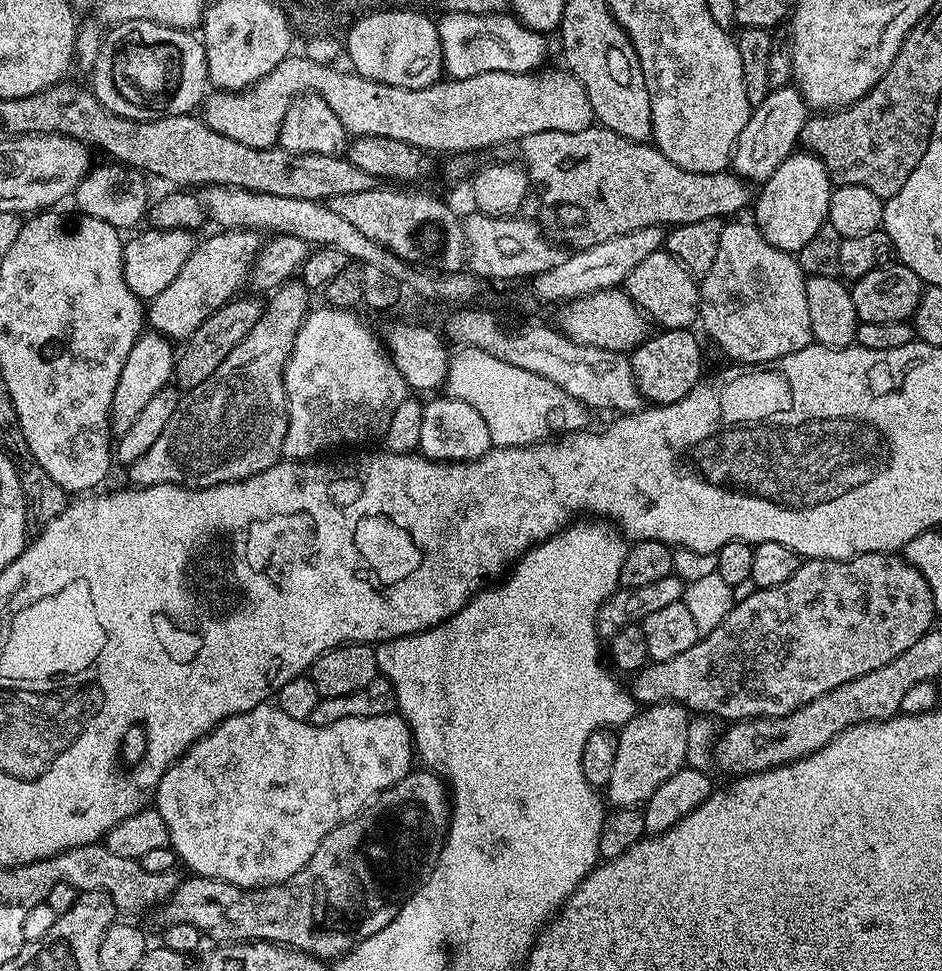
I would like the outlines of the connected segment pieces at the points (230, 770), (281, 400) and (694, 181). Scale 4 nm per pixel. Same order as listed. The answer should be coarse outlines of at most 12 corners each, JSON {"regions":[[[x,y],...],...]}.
{"regions":[[[275,703],[175,760],[189,873],[286,882],[413,768],[399,714]],[[310,289],[254,330],[142,458],[133,485],[209,488],[278,463],[284,367]],[[614,130],[518,141],[538,223],[579,250],[732,218],[745,181]]]}

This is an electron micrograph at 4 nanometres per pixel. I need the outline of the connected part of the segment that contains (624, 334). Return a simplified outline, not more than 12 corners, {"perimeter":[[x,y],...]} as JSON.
{"perimeter":[[623,290],[563,305],[574,342],[631,353],[650,332]]}

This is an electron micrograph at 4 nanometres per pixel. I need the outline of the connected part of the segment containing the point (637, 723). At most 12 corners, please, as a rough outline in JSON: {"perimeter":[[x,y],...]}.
{"perimeter":[[649,704],[619,729],[606,787],[639,809],[685,767],[689,709]]}

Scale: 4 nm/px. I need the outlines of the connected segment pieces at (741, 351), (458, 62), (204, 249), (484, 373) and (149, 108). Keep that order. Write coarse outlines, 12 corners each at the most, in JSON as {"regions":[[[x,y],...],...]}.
{"regions":[[[725,223],[699,281],[708,336],[744,366],[813,343],[805,274]],[[445,13],[445,71],[535,71],[547,37],[513,15]],[[262,236],[201,239],[146,324],[189,340],[247,285]],[[481,348],[448,362],[446,392],[498,448],[587,429],[554,382]],[[107,29],[90,91],[131,120],[187,116],[209,91],[191,31]]]}

